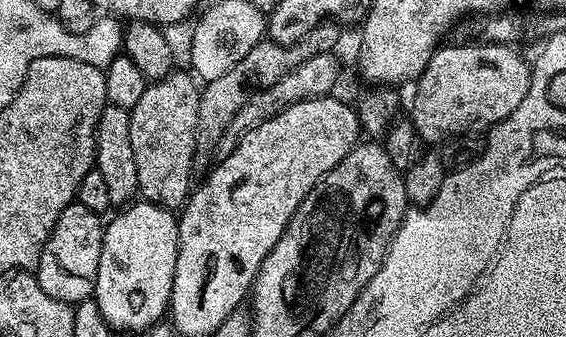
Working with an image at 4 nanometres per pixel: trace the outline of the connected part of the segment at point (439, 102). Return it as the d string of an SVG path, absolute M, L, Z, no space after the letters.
M481 43L482 45L447 45L443 44L435 50L435 53L428 63L428 67L416 78L418 85L414 89L414 106L411 107L408 113L408 120L414 125L414 132L423 142L438 141L437 143L445 143L453 138L463 135L482 135L498 125L505 117L512 115L512 111L516 111L516 107L520 107L520 103L524 103L524 95L528 95L528 87L530 86L530 70L532 68L529 60L525 61L520 54L517 53L517 48L511 47L506 43Z

